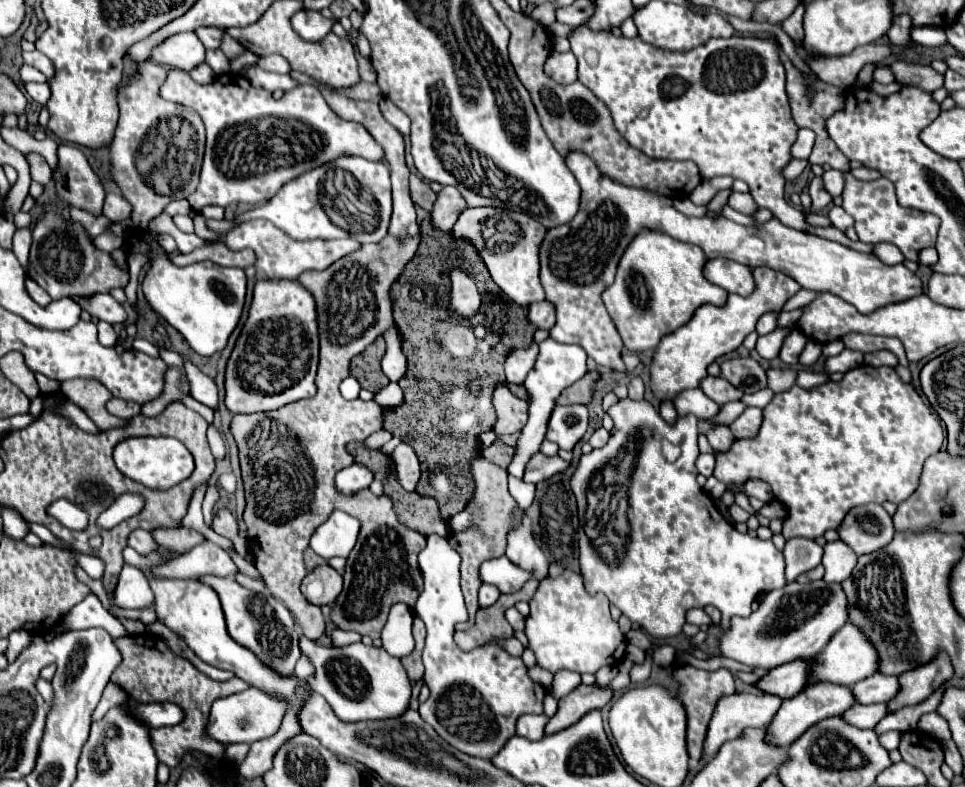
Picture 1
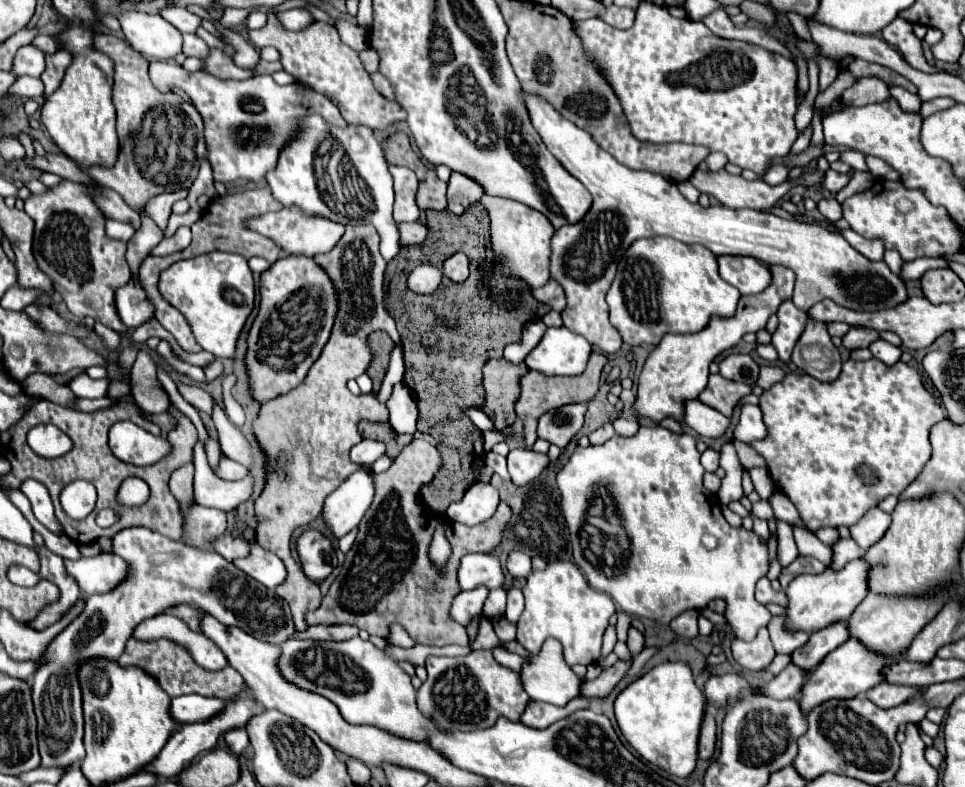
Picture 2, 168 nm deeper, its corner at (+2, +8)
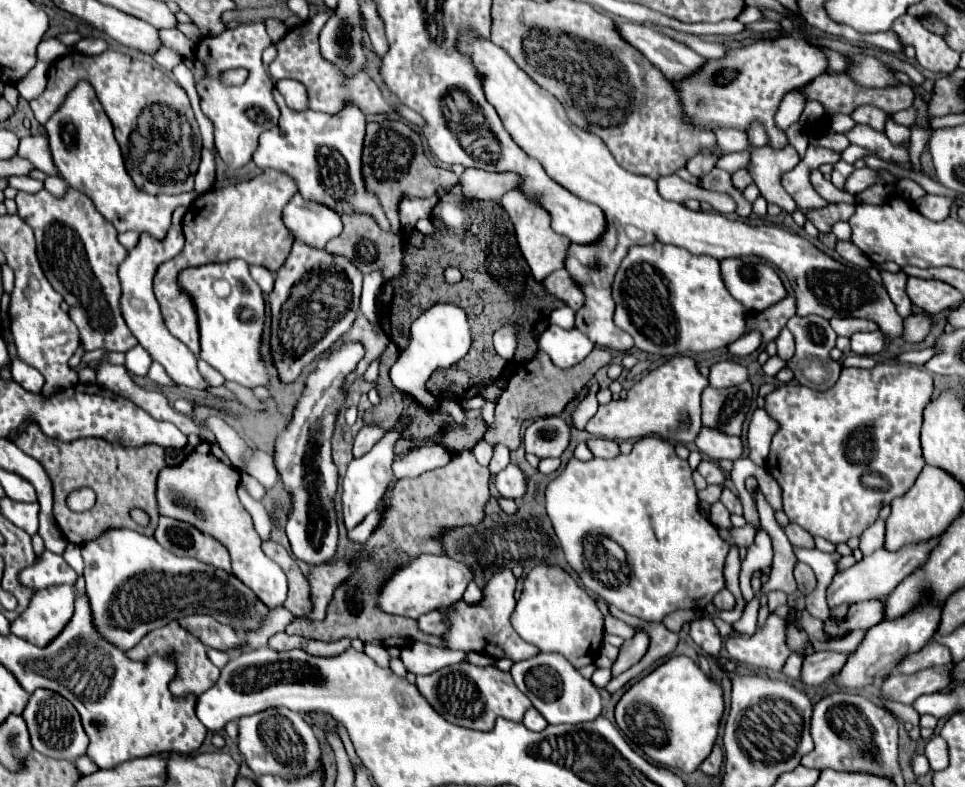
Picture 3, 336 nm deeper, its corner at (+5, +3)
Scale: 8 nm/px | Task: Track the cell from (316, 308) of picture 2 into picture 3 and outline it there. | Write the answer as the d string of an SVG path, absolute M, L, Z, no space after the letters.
M294 242L290 256L276 272L274 290L268 294L272 312L270 352L282 382L294 382L304 366L310 366L352 326L360 306L360 290L362 274L346 258Z

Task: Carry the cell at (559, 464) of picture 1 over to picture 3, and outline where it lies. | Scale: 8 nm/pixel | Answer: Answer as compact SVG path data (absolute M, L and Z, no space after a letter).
M510 464L506 466L496 478L494 478L494 484L498 488L498 492L504 496L504 498L512 498L512 500L518 500L526 494L526 488L528 488L528 480L522 472L522 468L518 464Z

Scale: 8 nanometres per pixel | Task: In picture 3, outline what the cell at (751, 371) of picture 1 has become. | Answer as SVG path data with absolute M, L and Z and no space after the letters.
M724 360L724 362L714 364L710 368L710 376L708 376L708 382L714 388L732 388L732 386L738 386L746 380L748 380L746 366L732 362L732 360Z

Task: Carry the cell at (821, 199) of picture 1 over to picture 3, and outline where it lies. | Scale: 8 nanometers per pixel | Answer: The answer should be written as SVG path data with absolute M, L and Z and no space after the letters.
M862 168L862 170L854 170L854 172L848 176L844 188L846 188L850 194L860 194L860 192L866 190L866 186L872 184L872 182L880 182L876 170Z

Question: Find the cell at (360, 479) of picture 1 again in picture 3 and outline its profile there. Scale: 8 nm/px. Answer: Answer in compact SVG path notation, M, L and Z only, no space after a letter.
M364 426L354 440L354 456L360 458L368 450L372 450L380 442L382 436L384 432L380 432L380 426Z

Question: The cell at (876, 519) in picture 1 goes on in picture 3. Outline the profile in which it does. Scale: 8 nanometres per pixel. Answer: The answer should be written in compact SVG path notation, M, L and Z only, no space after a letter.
M876 520L870 528L866 528L860 536L860 550L864 556L872 554L872 550L878 550L884 546L884 520Z

